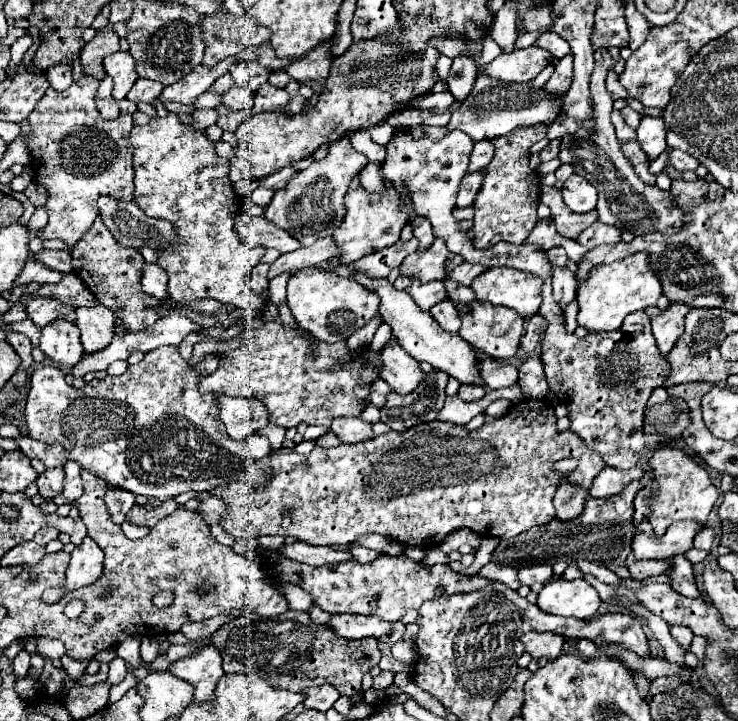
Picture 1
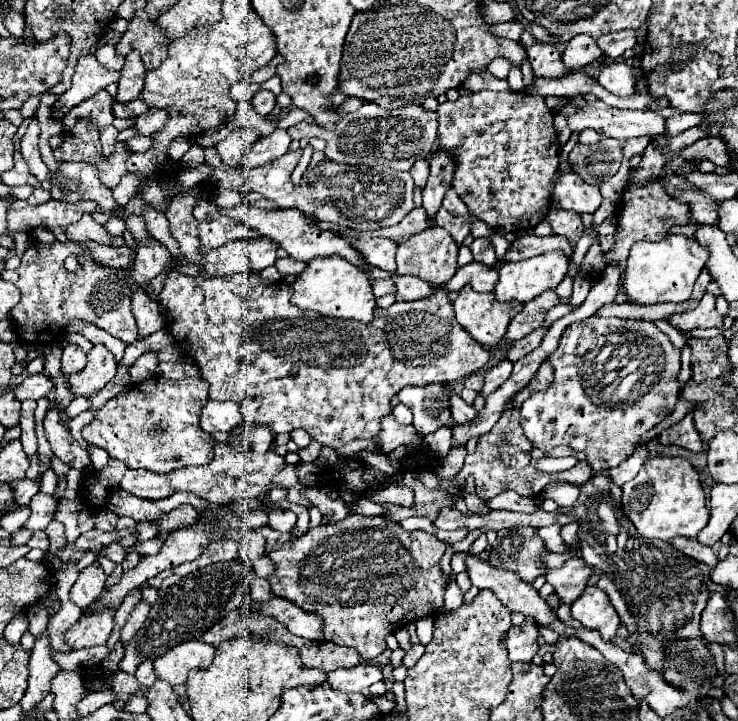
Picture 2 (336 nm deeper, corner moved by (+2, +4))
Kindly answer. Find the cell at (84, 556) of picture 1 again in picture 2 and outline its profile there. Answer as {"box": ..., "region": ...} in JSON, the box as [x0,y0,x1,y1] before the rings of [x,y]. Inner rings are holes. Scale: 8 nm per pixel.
{"box":[70,563,106,609],"region":[[[92,563],[90,567],[86,567],[80,573],[78,581],[74,583],[74,587],[70,591],[70,597],[80,609],[86,609],[100,597],[104,587],[106,587],[106,575],[104,575],[100,563]]]}

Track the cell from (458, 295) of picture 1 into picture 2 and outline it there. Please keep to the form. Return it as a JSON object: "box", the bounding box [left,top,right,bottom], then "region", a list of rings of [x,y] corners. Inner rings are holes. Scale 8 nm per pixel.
{"box":[436,207,472,245],"region":[[[442,207],[442,209],[438,211],[438,215],[436,215],[436,225],[442,227],[442,229],[446,229],[446,231],[454,237],[454,241],[456,241],[458,245],[466,239],[466,235],[472,233],[472,225],[470,225],[468,219],[456,217],[456,215],[448,213],[444,207]]]}

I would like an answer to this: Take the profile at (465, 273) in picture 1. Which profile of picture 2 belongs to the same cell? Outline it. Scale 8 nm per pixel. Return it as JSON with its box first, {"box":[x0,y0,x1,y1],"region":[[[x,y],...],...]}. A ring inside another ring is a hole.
{"box":[470,237,498,267],"region":[[[480,237],[480,239],[474,239],[474,243],[470,245],[470,249],[472,249],[474,261],[484,263],[484,265],[492,265],[492,267],[496,267],[498,259],[496,259],[494,245],[492,245],[490,237]]]}

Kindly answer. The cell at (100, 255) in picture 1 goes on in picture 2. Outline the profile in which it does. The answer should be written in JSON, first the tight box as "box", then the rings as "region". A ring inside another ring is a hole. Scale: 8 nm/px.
{"box":[66,215,124,245],"region":[[[84,215],[78,223],[72,223],[66,227],[66,237],[68,239],[92,239],[96,243],[108,243],[108,245],[124,245],[122,237],[112,237],[102,225],[98,225],[92,215]]]}

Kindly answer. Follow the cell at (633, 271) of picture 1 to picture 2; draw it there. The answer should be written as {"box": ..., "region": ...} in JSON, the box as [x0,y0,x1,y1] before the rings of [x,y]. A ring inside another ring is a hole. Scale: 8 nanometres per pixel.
{"box":[624,235,710,305],"region":[[[670,235],[664,241],[650,243],[640,241],[630,249],[630,257],[626,261],[624,271],[624,289],[626,295],[640,305],[650,303],[684,303],[692,295],[692,287],[702,273],[706,261],[710,257],[710,251],[702,247],[694,237],[686,235]]]}

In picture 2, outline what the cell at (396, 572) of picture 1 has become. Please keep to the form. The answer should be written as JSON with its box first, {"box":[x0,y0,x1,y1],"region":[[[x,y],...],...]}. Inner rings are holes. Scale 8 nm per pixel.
{"box":[268,513,446,661],"region":[[[352,513],[342,521],[308,529],[302,537],[292,539],[290,533],[278,533],[278,543],[280,547],[268,555],[276,567],[268,577],[274,595],[292,601],[306,613],[320,615],[324,621],[324,641],[354,647],[366,661],[376,659],[386,651],[386,635],[394,633],[402,621],[404,625],[418,621],[422,615],[428,615],[426,609],[440,609],[444,603],[446,581],[440,577],[438,565],[440,539],[432,533],[408,533],[400,525],[392,525],[386,517]]]}

